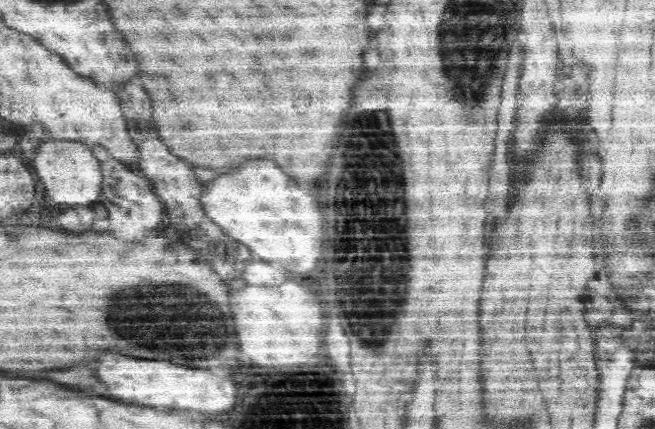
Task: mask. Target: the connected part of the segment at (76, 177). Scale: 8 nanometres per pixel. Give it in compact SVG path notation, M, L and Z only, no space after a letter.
M44 135L44 141L32 158L45 193L56 205L91 205L102 201L103 172L99 160L85 144L54 139Z

